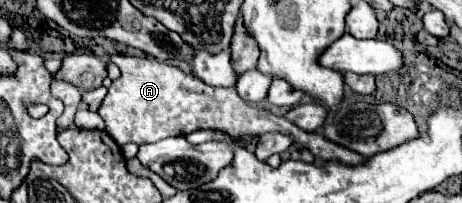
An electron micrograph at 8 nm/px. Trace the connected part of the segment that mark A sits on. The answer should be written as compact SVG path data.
M117 54L111 56L111 62L119 66L121 78L113 80L97 112L105 120L107 132L111 134L111 138L115 138L115 142L119 142L119 146L127 142L135 142L135 144L159 142L169 136L185 136L201 128L211 128L211 130L223 130L231 136L281 132L287 134L295 144L311 150L311 154L323 162L331 160L341 164L361 164L367 160L361 154L349 152L347 148L333 144L321 132L313 132L313 134L303 132L295 124L287 122L281 116L271 114L269 110L261 110L247 102L241 102L241 98L235 94L233 88L207 86L195 80L191 74L181 72L175 66L147 60L147 58Z

